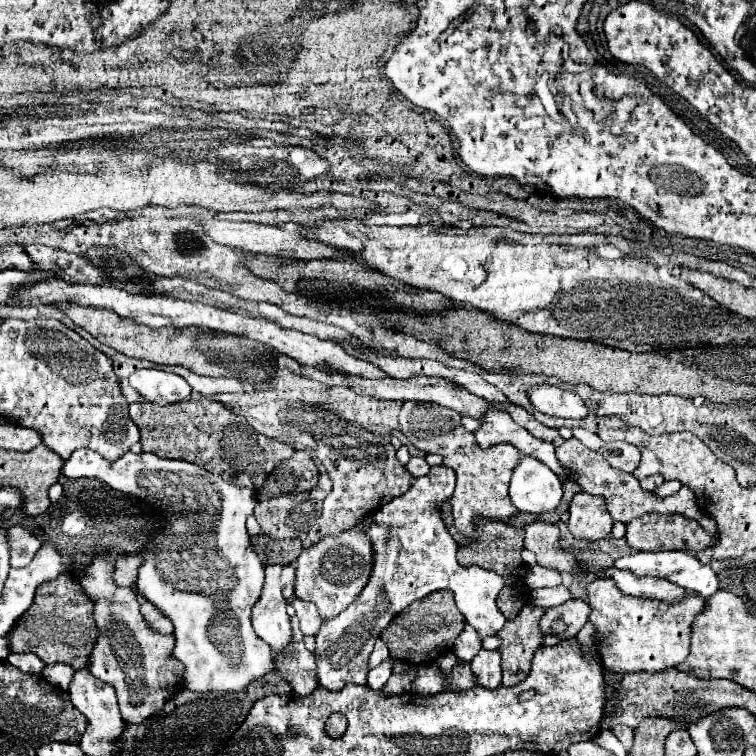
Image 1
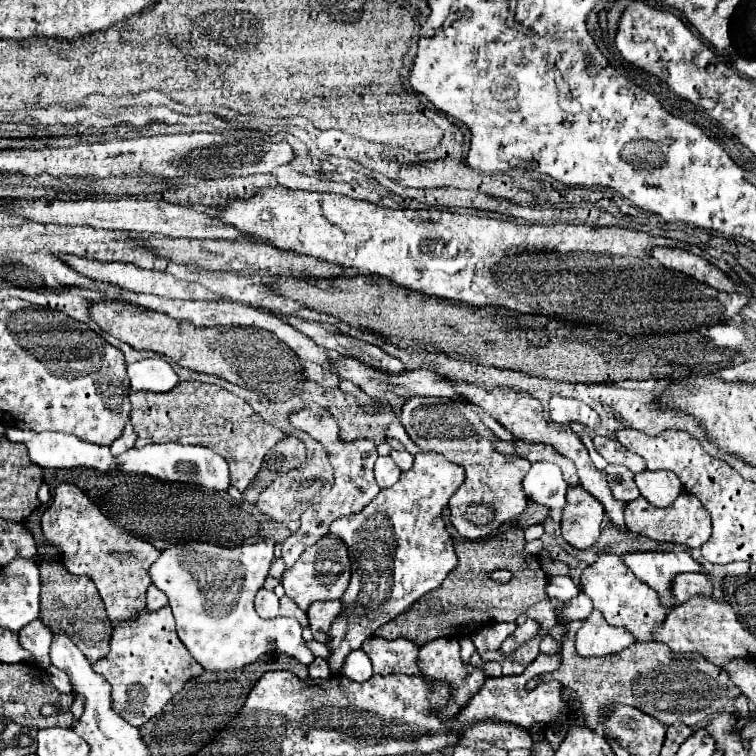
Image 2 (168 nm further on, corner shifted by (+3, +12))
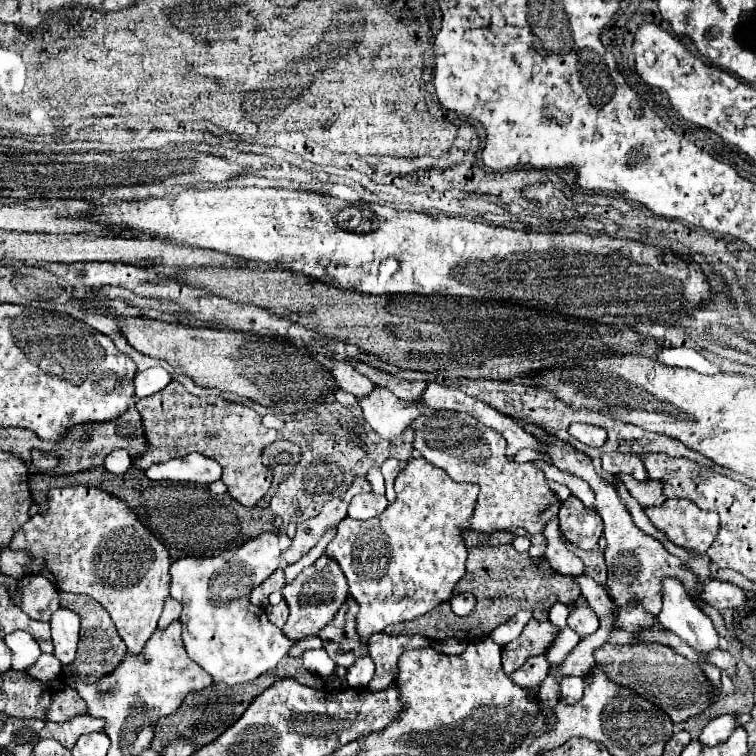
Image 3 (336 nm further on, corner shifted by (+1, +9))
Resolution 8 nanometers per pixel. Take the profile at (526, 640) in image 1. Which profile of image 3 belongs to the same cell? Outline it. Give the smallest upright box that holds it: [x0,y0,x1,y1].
[512,657,548,689]

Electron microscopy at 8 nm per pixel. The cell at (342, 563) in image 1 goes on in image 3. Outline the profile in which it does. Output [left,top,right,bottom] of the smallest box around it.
[266,555,348,641]

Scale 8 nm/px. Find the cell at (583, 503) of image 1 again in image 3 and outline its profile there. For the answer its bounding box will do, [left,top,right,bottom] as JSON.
[560,495,602,549]

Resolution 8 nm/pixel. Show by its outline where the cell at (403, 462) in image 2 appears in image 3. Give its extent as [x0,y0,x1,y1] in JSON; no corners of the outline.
[382,459,402,501]

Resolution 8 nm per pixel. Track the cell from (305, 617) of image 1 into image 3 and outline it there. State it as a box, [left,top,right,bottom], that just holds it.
[318,597,368,667]

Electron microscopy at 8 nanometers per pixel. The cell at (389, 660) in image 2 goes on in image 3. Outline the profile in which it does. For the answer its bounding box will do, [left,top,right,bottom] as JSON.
[368,633,430,693]

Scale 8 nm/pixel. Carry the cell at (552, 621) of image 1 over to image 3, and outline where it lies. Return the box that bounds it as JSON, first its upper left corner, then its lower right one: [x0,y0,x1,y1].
[568,607,598,637]

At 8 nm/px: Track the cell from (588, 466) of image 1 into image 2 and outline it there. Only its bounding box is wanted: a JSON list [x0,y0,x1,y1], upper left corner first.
[606,464,640,502]

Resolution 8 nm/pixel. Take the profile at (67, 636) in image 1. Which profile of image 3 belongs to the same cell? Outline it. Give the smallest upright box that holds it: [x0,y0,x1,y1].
[60,593,126,685]

